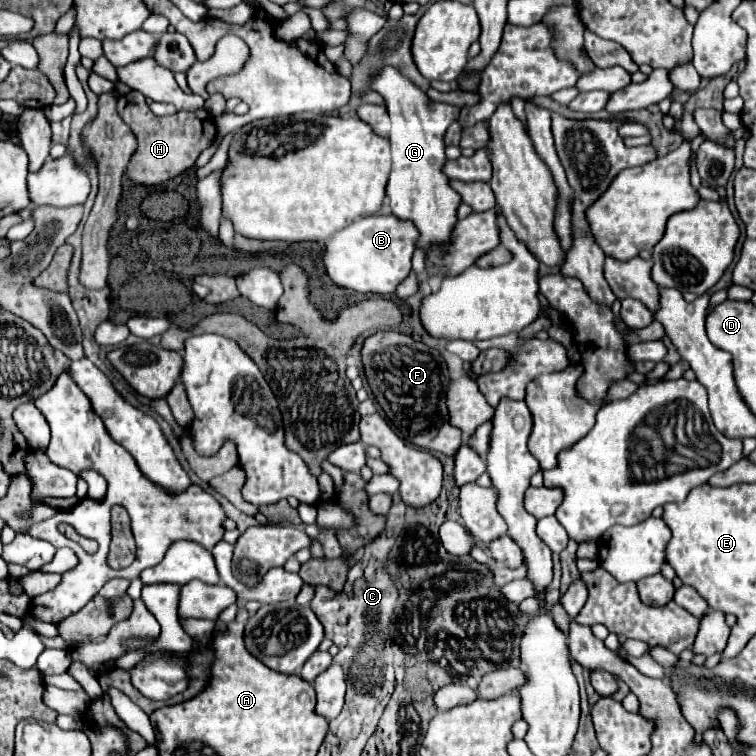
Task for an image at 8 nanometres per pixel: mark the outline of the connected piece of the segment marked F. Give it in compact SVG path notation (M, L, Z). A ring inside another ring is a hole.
M379 330L365 338L361 346L361 360L369 388L391 422L391 428L403 440L419 448L453 456L461 446L461 432L447 420L445 392L449 372L441 354L397 330ZM393 366L397 366L397 370L393 370Z

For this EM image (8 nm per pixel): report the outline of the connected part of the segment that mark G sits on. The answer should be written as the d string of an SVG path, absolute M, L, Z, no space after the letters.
M383 68L383 72L379 72L371 82L371 88L385 98L385 106L391 116L393 168L387 184L391 210L395 216L415 222L421 232L417 246L429 250L433 244L447 242L451 228L457 222L459 194L449 188L449 178L441 172L441 166L445 162L443 136L449 124L457 120L459 108L431 102L395 68Z

